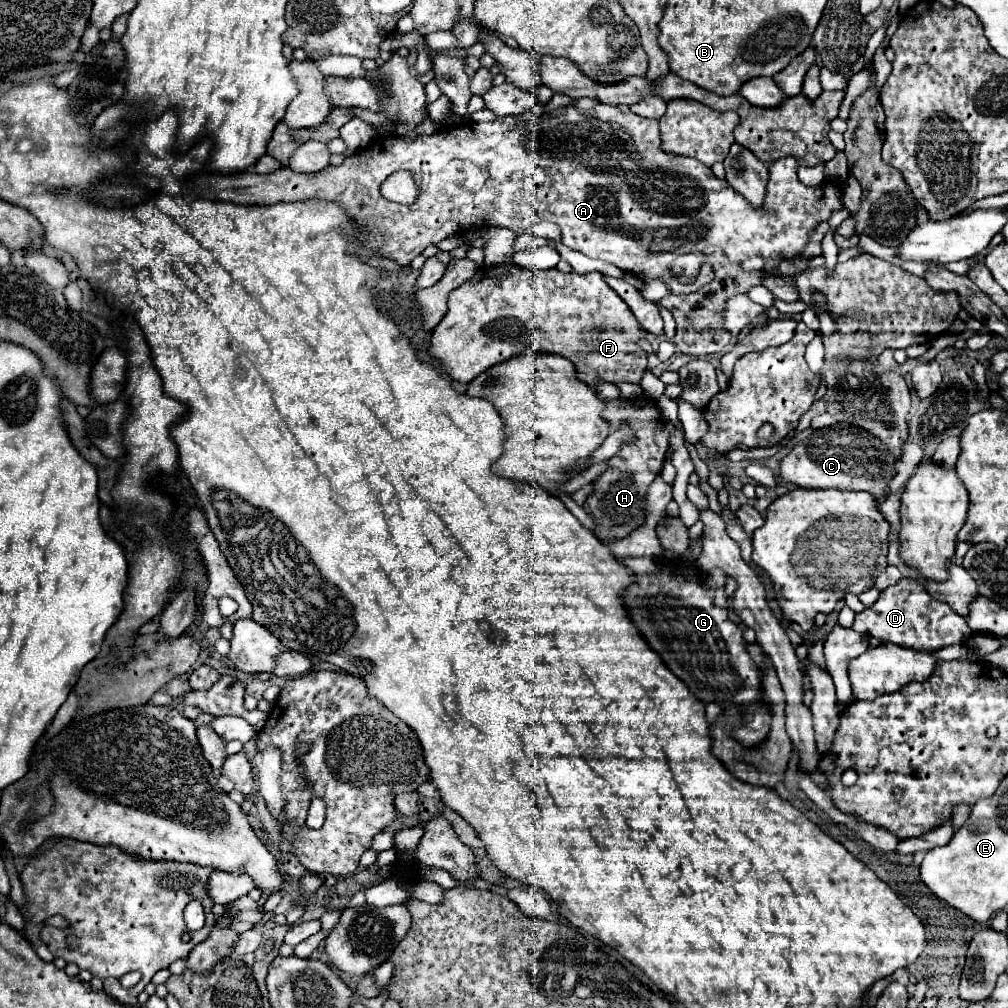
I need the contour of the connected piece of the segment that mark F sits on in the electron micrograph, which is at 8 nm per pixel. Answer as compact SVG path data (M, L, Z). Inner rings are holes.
M481 265L467 283L449 293L447 305L449 311L441 319L441 323L433 329L427 351L443 365L445 373L451 379L461 383L469 383L491 365L515 357L517 353L521 353L523 347L527 349L529 345L539 345L543 351L567 357L575 365L577 377L591 387L603 379L611 383L619 381L639 383L647 367L647 353L635 345L637 339L645 337L645 331L637 323L627 303L607 285L601 273L579 275L575 271L561 273L557 269L531 271L517 265L495 265L495 267ZM531 323L541 323L541 325L535 329Z

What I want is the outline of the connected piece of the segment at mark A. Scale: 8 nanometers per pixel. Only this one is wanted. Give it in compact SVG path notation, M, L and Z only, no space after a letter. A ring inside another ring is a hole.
M599 103L597 107L593 107L591 111L585 111L585 109L579 109L579 107L559 107L553 113L543 114L539 119L531 121L531 123L521 123L521 119L517 117L499 117L497 121L493 123L469 123L469 125L457 125L457 127L445 127L445 131L437 131L435 135L419 135L413 143L405 143L401 137L397 135L387 135L387 137L381 137L375 141L375 145L371 149L365 149L363 153L355 153L351 157L347 157L339 167L327 167L323 171L317 171L317 173L311 173L311 175L301 175L301 173L295 173L291 171L289 167L281 167L277 169L275 173L269 173L269 175L259 175L259 173L249 173L249 171L243 171L243 173L235 173L235 175L217 175L217 173L211 173L209 179L207 179L207 193L205 197L207 199L215 199L215 201L231 201L235 205L273 205L273 203L281 203L281 201L307 201L307 199L321 199L321 201L333 201L337 203L355 223L357 223L357 237L359 237L359 243L367 249L367 251L377 251L381 257L387 257L399 265L409 265L411 259L415 259L417 255L423 253L425 247L429 245L437 245L441 239L445 237L451 237L459 231L467 231L471 227L507 227L511 229L515 235L521 235L525 233L531 225L535 225L537 221L541 219L547 219L547 221L553 221L561 227L561 235L563 235L563 245L575 249L575 251L581 251L583 255L591 257L591 259L601 259L605 263L611 263L623 271L629 271L629 273L635 273L635 275L641 275L641 279L645 283L649 281L655 281L655 279L661 279L665 281L665 285L669 287L669 291L673 295L689 295L689 293L695 293L699 291L703 285L707 285L711 279L713 279L713 271L709 265L703 265L703 273L697 277L697 281L693 285L679 285L673 277L667 277L667 265L679 255L679 253L691 253L699 247L705 247L705 245L721 245L725 255L731 259L731 261L745 261L749 257L771 257L771 259L795 259L799 255L799 251L803 251L807 247L807 241L809 241L809 233L823 221L823 219L829 219L831 217L831 211L833 209L841 209L843 207L843 191L837 183L831 185L831 181L823 181L823 185L819 187L807 187L803 185L799 179L797 179L797 161L791 159L791 157L785 157L783 161L775 161L775 165L769 165L769 183L767 183L767 197L765 197L765 203L763 203L763 209L755 209L751 205L747 205L747 201L743 201L743 197L739 197L729 185L725 179L717 179L713 175L713 171L709 167L705 167L701 161L695 161L691 157L679 157L679 155L673 155L673 153L665 153L661 149L661 135L659 135L659 125L657 121L651 121L651 119L645 119L645 117L639 117L635 113L619 113L617 109L613 107L607 107L603 103ZM395 171L411 171L413 177L415 177L415 183L417 183L417 189L419 189L419 197L413 205L399 205L399 203L391 203L387 199L383 199L383 195L379 193L379 187L381 183Z

